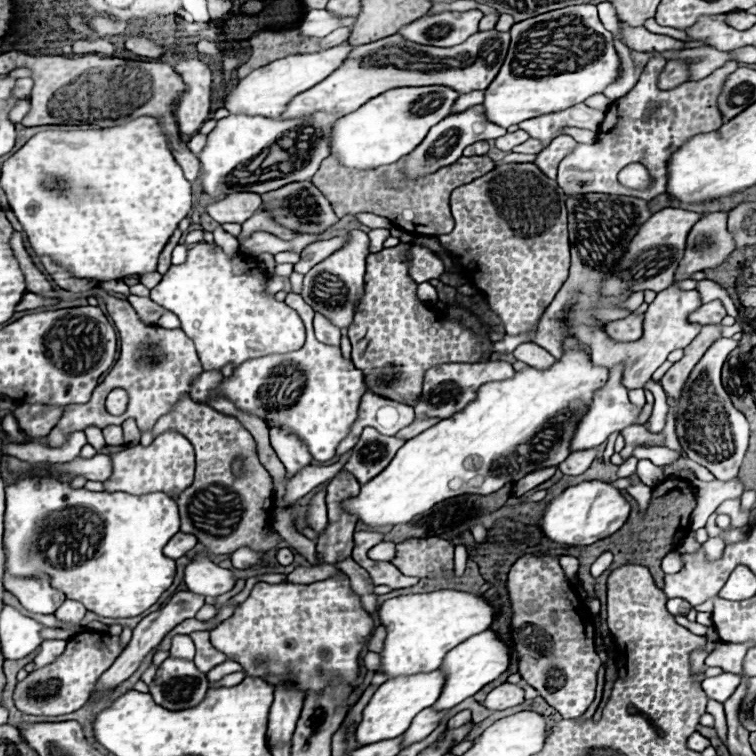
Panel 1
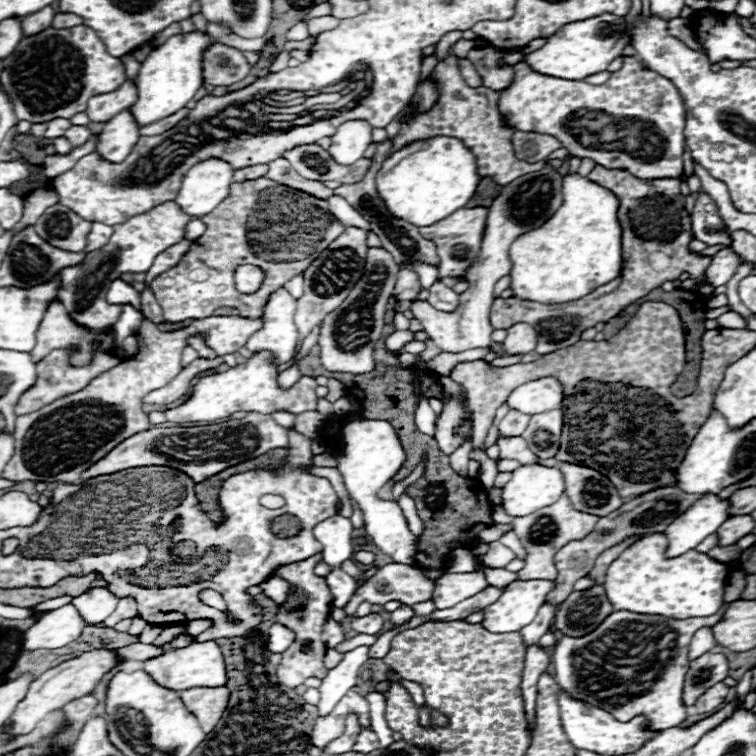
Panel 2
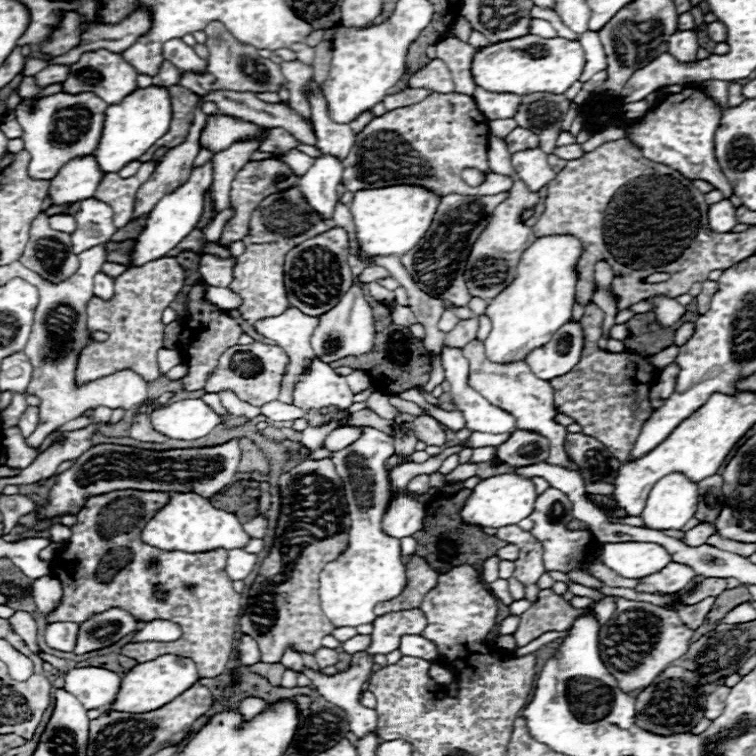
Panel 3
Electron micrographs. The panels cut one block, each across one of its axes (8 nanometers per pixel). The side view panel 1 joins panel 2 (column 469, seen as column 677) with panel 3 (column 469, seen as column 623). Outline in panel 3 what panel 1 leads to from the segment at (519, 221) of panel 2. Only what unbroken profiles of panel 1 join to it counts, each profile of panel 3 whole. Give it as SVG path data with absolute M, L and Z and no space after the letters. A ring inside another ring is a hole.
M472 340L468 346L464 346L462 354L470 362L470 378L468 378L470 386L476 392L480 392L484 398L488 398L488 402L492 402L494 406L500 406L502 410L508 410L508 414L512 414L516 418L516 428L518 430L528 430L528 432L542 434L550 442L550 452L552 454L546 458L548 464L564 466L564 468L570 468L570 470L580 470L568 458L568 452L564 448L564 442L566 442L566 436L568 436L566 426L562 426L554 420L558 416L558 410L554 406L554 390L552 390L550 382L536 378L526 362L516 362L516 364L506 364L506 366L490 362L484 354L484 344L480 340Z

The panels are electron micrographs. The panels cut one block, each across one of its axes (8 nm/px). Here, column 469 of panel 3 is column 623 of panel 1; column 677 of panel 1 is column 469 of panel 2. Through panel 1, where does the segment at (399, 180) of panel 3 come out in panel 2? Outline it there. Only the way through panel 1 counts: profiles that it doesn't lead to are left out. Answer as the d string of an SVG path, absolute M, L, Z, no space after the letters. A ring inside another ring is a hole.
M448 54L434 68L432 78L436 80L436 88L438 88L438 102L426 114L420 114L400 126L400 132L392 140L392 152L398 152L404 146L408 146L410 142L416 142L422 138L452 136L452 138L462 140L462 144L466 144L466 148L476 156L478 176L492 178L492 182L496 182L498 186L508 186L512 180L520 178L524 174L542 170L542 166L544 166L542 162L528 164L528 162L522 162L514 156L514 150L512 150L514 128L506 126L506 122L502 120L502 114L498 110L500 94L496 94L494 90L488 90L484 86L470 88L464 82L464 78L460 76L458 56Z

